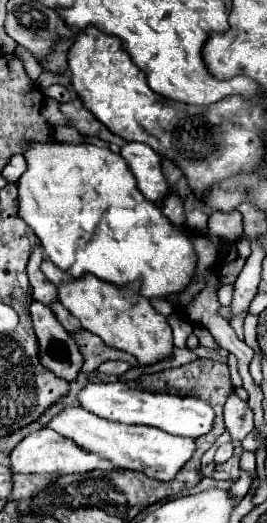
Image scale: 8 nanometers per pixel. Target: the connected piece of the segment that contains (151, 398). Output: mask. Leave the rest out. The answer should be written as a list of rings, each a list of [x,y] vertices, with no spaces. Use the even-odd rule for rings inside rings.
[[[120,381],[90,383],[80,391],[80,401],[86,411],[92,411],[98,417],[130,423],[130,425],[152,425],[170,435],[180,435],[180,437],[198,439],[206,435],[214,425],[214,411],[202,399],[178,397],[178,395],[166,395],[166,393],[146,393],[146,391],[130,389],[126,383],[120,383]]]

